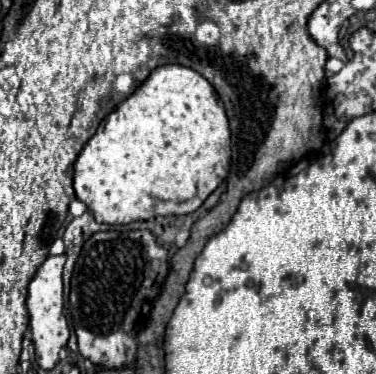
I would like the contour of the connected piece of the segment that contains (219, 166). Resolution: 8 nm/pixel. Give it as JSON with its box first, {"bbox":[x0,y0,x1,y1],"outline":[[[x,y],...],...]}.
{"bbox":[73,65,231,225],"outline":[[[161,65],[97,129],[75,161],[73,189],[97,223],[127,225],[157,215],[187,215],[223,183],[231,163],[231,129],[213,85],[183,65]]]}

